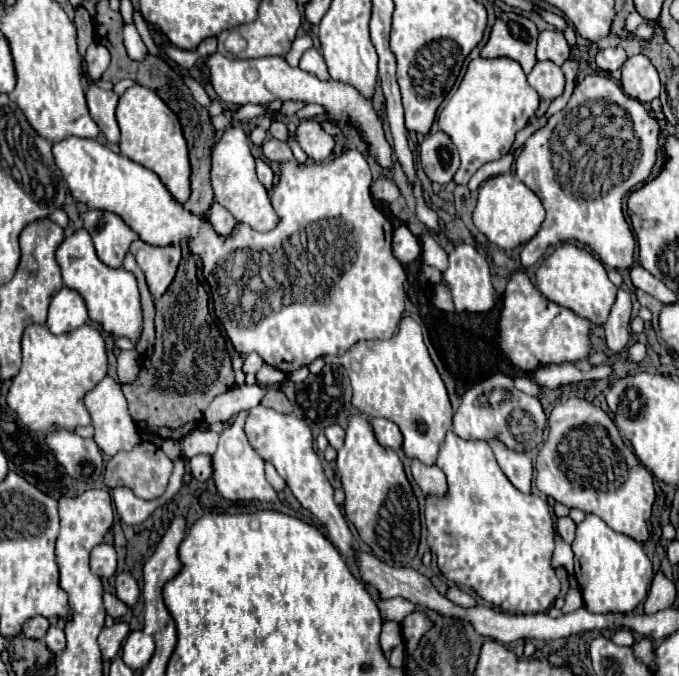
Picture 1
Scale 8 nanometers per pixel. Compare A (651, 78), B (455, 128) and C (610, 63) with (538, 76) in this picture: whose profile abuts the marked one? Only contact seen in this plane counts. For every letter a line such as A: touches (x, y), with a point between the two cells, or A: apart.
A: apart
B: touches (532, 87)
C: apart

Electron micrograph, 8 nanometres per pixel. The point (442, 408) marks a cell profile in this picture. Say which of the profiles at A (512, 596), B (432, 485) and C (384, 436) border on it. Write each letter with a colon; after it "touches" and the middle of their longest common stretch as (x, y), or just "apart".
A: touches (441, 444)
B: touches (422, 461)
C: touches (393, 423)

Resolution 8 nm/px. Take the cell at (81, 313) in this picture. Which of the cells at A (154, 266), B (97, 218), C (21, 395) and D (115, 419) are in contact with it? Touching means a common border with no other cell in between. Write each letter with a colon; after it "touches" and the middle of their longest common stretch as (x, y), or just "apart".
A: apart
B: apart
C: touches (64, 331)
D: apart

